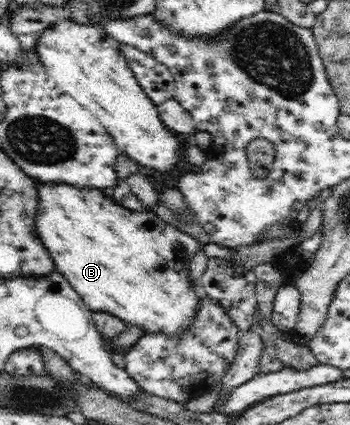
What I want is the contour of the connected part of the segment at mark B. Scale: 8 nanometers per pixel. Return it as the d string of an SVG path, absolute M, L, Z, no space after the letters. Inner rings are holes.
M35 180L35 184L38 189L39 199L39 214L37 214L37 220L35 220L35 229L37 229L37 235L43 242L43 245L47 247L49 254L53 257L55 263L55 269L69 281L69 284L81 295L85 304L91 311L108 312L117 318L120 318L123 322L132 323L135 326L140 326L145 333L152 332L153 334L166 334L167 336L177 336L177 334L183 334L187 330L187 326L195 320L197 316L197 310L199 310L199 298L201 297L201 289L193 286L191 279L189 279L189 263L195 256L195 253L199 249L203 249L203 253L209 258L222 258L228 261L234 261L234 251L229 247L224 247L215 243L203 244L196 238L193 238L188 232L176 229L172 224L166 223L159 215L153 210L145 212L137 212L129 210L120 205L112 196L106 196L101 189L93 188L81 188L73 187L71 184L47 184L46 182L40 182Z

